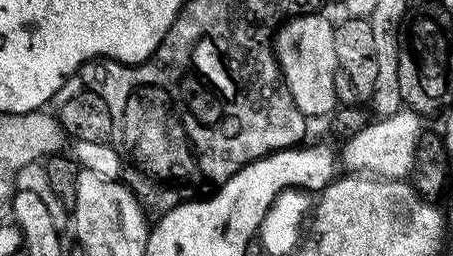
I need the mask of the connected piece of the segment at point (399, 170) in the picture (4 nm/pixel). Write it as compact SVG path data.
M402 108L391 117L382 117L361 129L357 136L342 143L341 162L348 166L348 171L362 172L367 176L403 180L410 175L414 166L415 153L418 151L419 140L424 133L420 115L414 110Z

